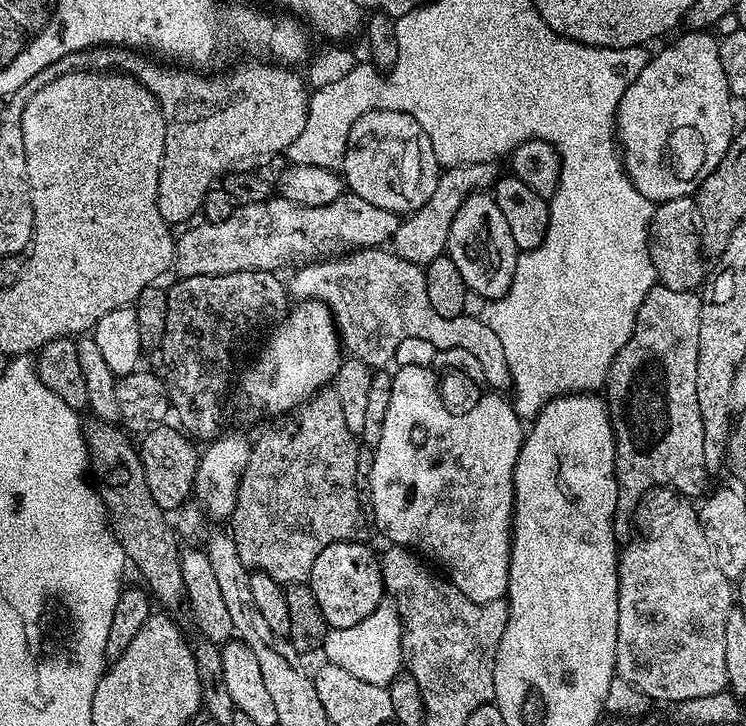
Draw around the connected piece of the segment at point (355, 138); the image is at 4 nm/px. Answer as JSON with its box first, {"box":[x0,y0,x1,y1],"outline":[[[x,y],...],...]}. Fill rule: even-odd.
{"box":[342,110,441,214],"outline":[[[374,110],[370,114],[362,114],[362,118],[354,122],[346,142],[342,165],[342,179],[351,195],[366,198],[366,202],[382,210],[411,214],[430,202],[430,194],[434,194],[434,186],[438,186],[441,171],[434,146],[430,146],[430,138],[426,138],[426,130],[422,130],[422,126],[418,126],[410,114],[402,114],[398,110]]]}

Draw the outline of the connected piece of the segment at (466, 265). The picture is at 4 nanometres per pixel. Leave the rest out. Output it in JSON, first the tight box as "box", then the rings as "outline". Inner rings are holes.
{"box":[446,191,518,301],"outline":[[[487,191],[474,192],[462,202],[450,226],[446,255],[458,266],[469,293],[476,295],[477,292],[485,301],[490,301],[502,298],[510,290],[518,249],[506,223],[506,214],[498,210],[495,195]]]}

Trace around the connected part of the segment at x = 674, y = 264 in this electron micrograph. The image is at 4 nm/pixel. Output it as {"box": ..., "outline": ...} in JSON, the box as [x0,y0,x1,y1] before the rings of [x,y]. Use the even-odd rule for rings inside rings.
{"box":[648,196,706,292],"outline":[[[692,196],[665,200],[655,205],[652,225],[648,228],[648,253],[654,262],[656,279],[663,287],[696,292],[705,283],[706,257],[700,246],[696,201]]]}

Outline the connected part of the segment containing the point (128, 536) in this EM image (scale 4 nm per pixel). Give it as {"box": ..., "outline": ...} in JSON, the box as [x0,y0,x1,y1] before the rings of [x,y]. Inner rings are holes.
{"box":[84,422,186,610],"outline":[[[92,422],[84,428],[84,441],[88,447],[88,463],[94,487],[100,493],[100,500],[108,510],[108,523],[116,541],[122,546],[127,563],[140,571],[147,591],[154,597],[161,609],[172,610],[186,600],[186,589],[182,578],[180,557],[182,548],[176,545],[178,532],[168,525],[169,517],[154,502],[150,486],[146,486],[144,463],[135,443],[131,444],[129,433],[116,424]]]}

